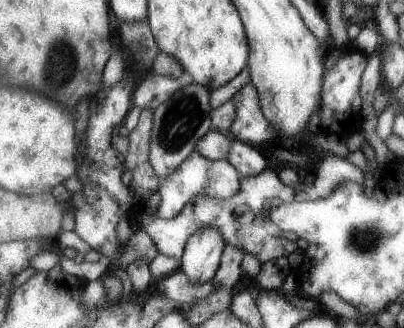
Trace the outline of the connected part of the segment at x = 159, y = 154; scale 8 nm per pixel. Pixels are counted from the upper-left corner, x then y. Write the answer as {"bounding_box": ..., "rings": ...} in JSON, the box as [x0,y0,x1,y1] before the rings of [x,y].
{"bounding_box":[150,81,213,178],"rings":[[[191,81],[155,109],[154,125],[151,129],[150,162],[160,178],[167,178],[193,152],[199,139],[213,128],[210,93],[211,89]]]}

